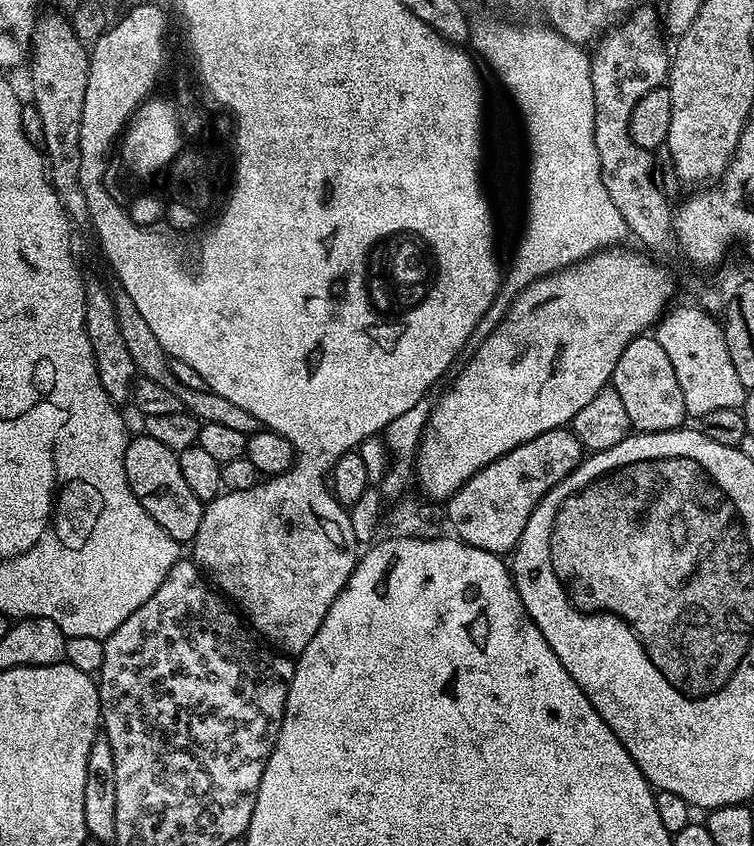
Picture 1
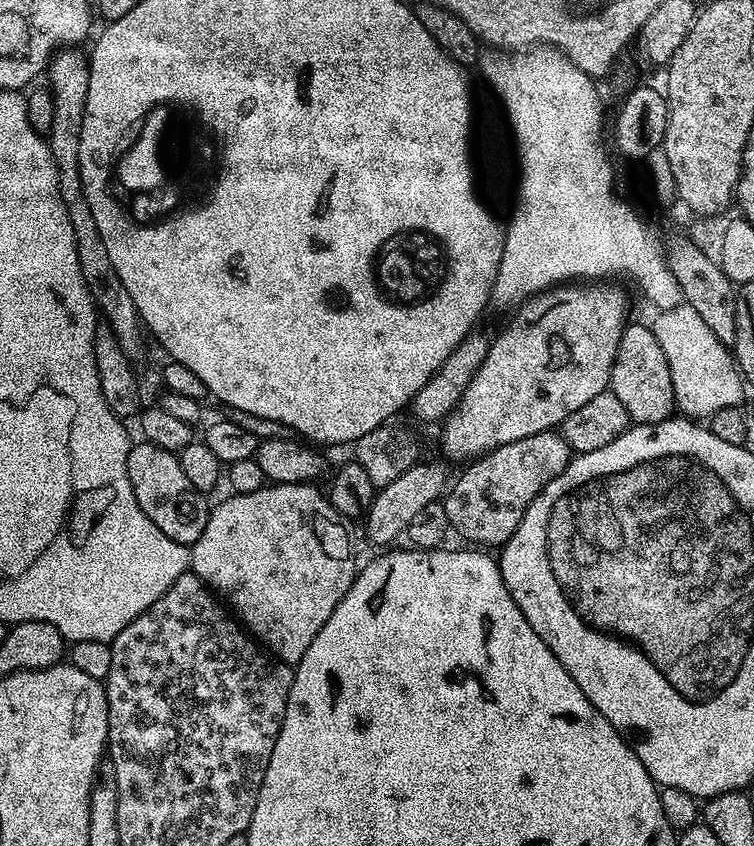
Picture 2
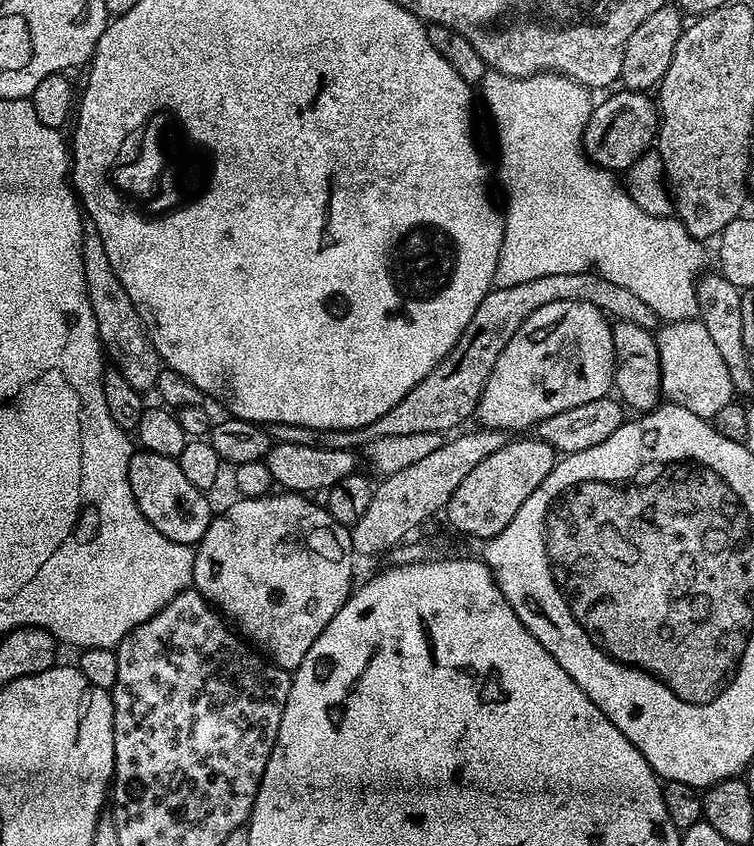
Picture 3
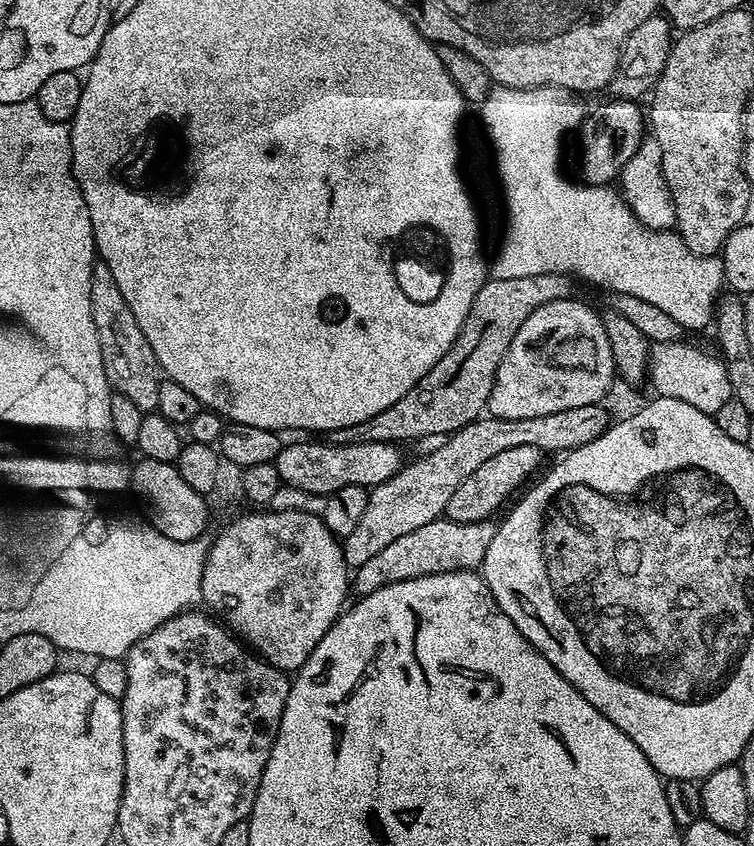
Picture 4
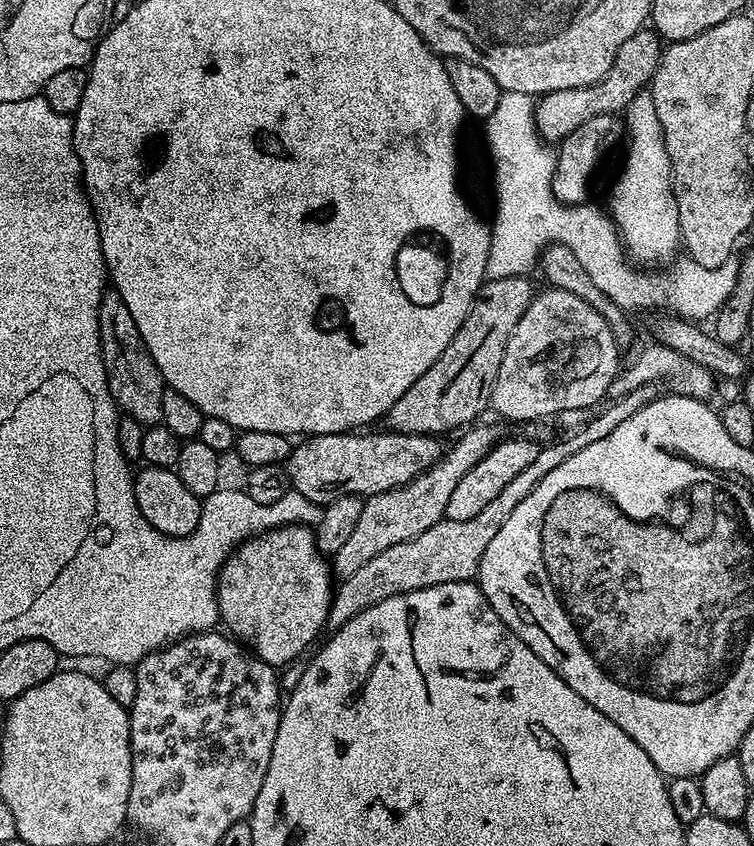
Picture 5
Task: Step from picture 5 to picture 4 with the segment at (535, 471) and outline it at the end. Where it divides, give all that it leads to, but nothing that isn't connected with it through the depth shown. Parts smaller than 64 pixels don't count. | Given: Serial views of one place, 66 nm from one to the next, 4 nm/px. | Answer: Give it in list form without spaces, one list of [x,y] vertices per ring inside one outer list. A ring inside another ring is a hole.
[[[447,518],[426,522],[426,526],[421,526],[420,529],[398,538],[395,542],[390,542],[390,546],[378,550],[374,558],[362,562],[362,566],[355,569],[351,577],[351,587],[357,597],[369,596],[374,594],[374,590],[382,590],[382,586],[390,586],[394,582],[406,582],[410,578],[479,569],[486,558],[486,550],[490,550],[496,526],[495,519],[465,524]]]

